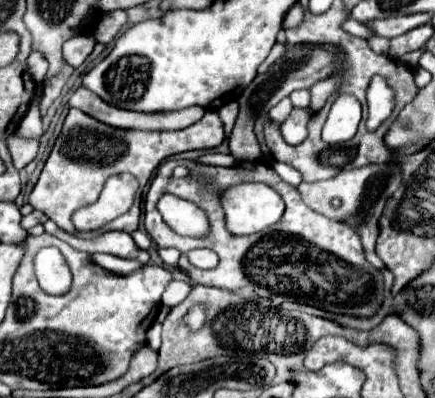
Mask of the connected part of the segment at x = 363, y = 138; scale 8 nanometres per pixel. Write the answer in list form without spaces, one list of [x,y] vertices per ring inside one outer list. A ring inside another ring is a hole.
[[[333,97],[325,103],[325,107],[317,113],[311,115],[311,121],[307,123],[307,139],[299,145],[289,145],[283,141],[283,135],[281,135],[281,125],[277,121],[267,121],[265,127],[263,127],[263,133],[265,133],[265,143],[273,155],[275,161],[281,161],[281,163],[287,163],[291,165],[293,169],[297,169],[301,175],[303,175],[303,181],[325,181],[325,179],[331,179],[335,175],[339,175],[339,171],[351,171],[351,169],[359,169],[359,167],[365,167],[365,165],[371,165],[371,163],[387,163],[391,159],[395,159],[391,155],[391,151],[385,147],[383,143],[383,135],[389,127],[389,121],[385,121],[377,131],[369,131],[365,127],[365,115],[363,115],[363,121],[359,123],[359,133],[345,141],[345,143],[337,143],[337,145],[329,145],[321,139],[321,127],[327,119],[327,113],[329,113],[329,107],[333,105]]]

